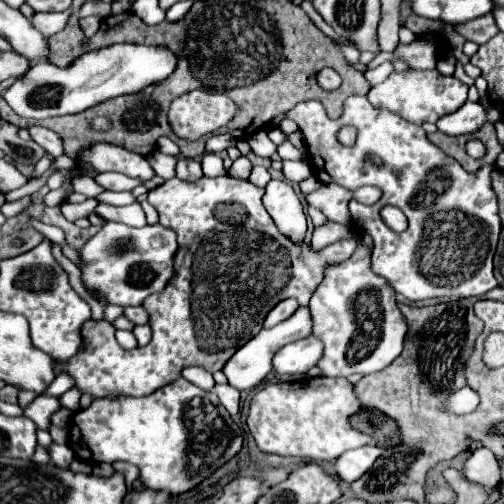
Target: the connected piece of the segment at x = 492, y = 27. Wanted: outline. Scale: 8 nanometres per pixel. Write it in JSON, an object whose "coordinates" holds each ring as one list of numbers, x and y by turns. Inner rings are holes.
{"coordinates":[[492,14,482,16,480,20,474,20,468,24,458,24,458,26,454,26,454,30,460,36,464,36,466,40,472,40,476,44,486,44,492,36,498,34,498,26,496,26]]}

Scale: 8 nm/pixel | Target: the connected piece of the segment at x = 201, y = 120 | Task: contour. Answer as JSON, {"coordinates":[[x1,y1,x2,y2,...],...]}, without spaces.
{"coordinates":[[192,90,172,102,168,122,176,136,198,140,226,126,238,110,240,108,222,92]]}

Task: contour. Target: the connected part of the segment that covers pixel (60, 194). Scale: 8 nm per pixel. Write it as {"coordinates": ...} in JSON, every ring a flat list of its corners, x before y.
{"coordinates":[[66,188,52,190,52,192,48,192,48,194,46,194,44,202,46,202,46,206,58,206,58,204,62,204,62,202,64,202,66,194,68,194,68,190,66,190]]}

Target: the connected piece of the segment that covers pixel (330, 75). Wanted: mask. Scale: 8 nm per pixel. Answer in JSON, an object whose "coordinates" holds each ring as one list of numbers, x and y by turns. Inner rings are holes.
{"coordinates":[[324,68,324,70,318,74,318,82,320,82,320,86,322,86,324,90,334,90,334,88,338,88,338,86,342,84,342,78,338,76,336,70]]}

